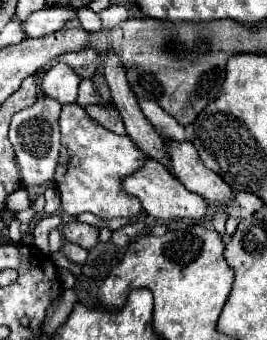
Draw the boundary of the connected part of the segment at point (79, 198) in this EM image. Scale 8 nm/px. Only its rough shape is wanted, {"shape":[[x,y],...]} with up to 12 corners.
{"shape":[[79,104],[61,110],[55,184],[69,216],[133,218],[121,178],[145,154]]}

